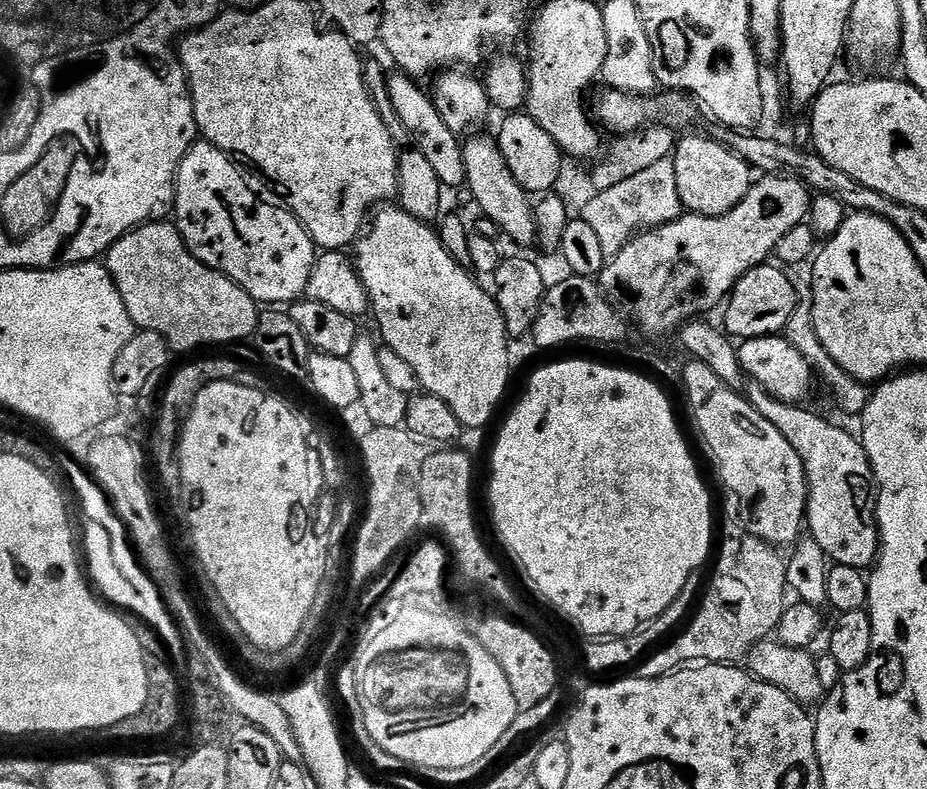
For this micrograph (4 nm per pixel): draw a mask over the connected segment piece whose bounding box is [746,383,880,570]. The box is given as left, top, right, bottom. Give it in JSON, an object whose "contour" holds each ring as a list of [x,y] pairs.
{"contour":[[[749,383],[746,398],[798,450],[808,479],[806,528],[810,539],[818,542],[833,565],[871,569],[880,550],[880,527],[876,525],[876,492],[872,467],[863,443],[844,428],[831,424],[808,406],[787,404],[774,398],[762,386]]]}

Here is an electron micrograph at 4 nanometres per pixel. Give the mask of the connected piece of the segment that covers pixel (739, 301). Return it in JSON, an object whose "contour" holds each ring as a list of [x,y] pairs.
{"contour":[[[765,262],[757,268],[751,268],[736,283],[732,295],[722,308],[722,313],[724,312],[722,328],[729,337],[743,342],[763,336],[774,336],[785,331],[795,314],[797,296],[793,277],[791,275],[788,277],[783,271],[787,272],[775,263]]]}

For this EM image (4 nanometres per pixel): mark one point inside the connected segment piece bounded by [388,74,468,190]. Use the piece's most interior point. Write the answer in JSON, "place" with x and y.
{"place":[427,132]}

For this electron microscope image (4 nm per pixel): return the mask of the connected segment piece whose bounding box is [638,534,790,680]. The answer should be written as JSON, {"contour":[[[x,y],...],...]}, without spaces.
{"contour":[[[741,534],[730,537],[720,548],[712,585],[708,584],[706,588],[708,597],[705,598],[701,608],[699,605],[695,609],[691,617],[692,625],[669,648],[656,653],[653,651],[639,665],[641,666],[638,668],[639,675],[654,680],[693,662],[709,664],[740,662],[747,657],[748,651],[759,640],[769,639],[780,625],[786,607],[784,595],[789,595],[790,592],[785,557],[783,555],[780,557],[776,552],[779,551],[773,545],[760,540],[757,536]]]}

